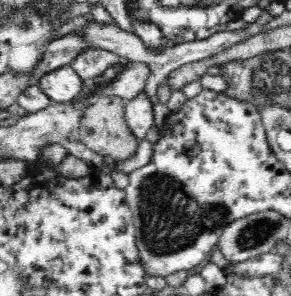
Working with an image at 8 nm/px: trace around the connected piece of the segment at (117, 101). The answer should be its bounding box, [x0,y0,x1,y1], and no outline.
[80,95,138,162]

